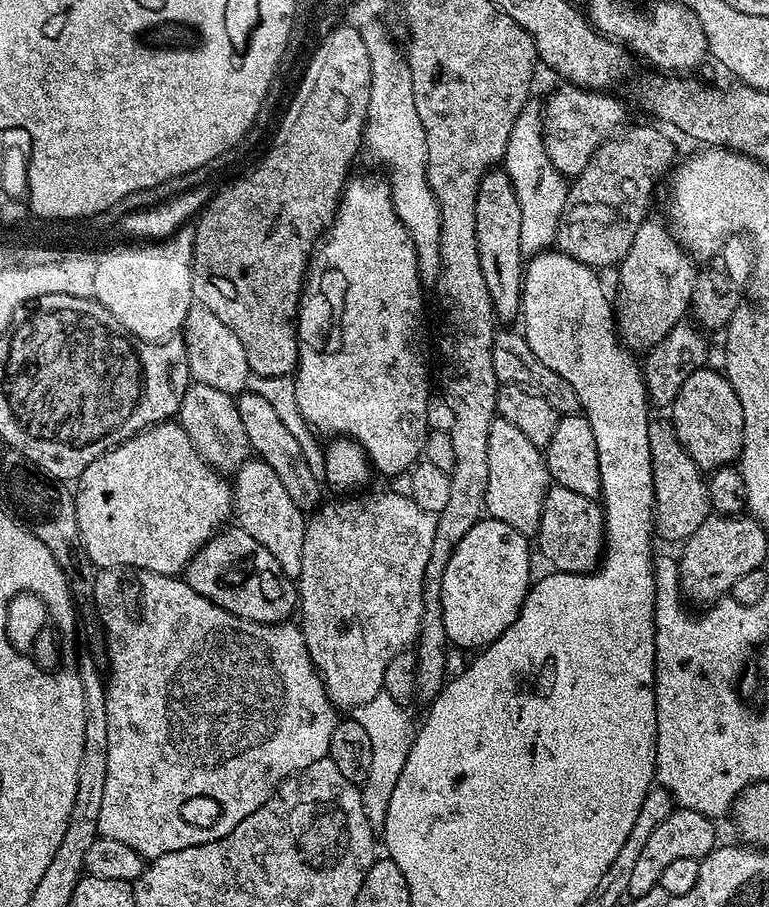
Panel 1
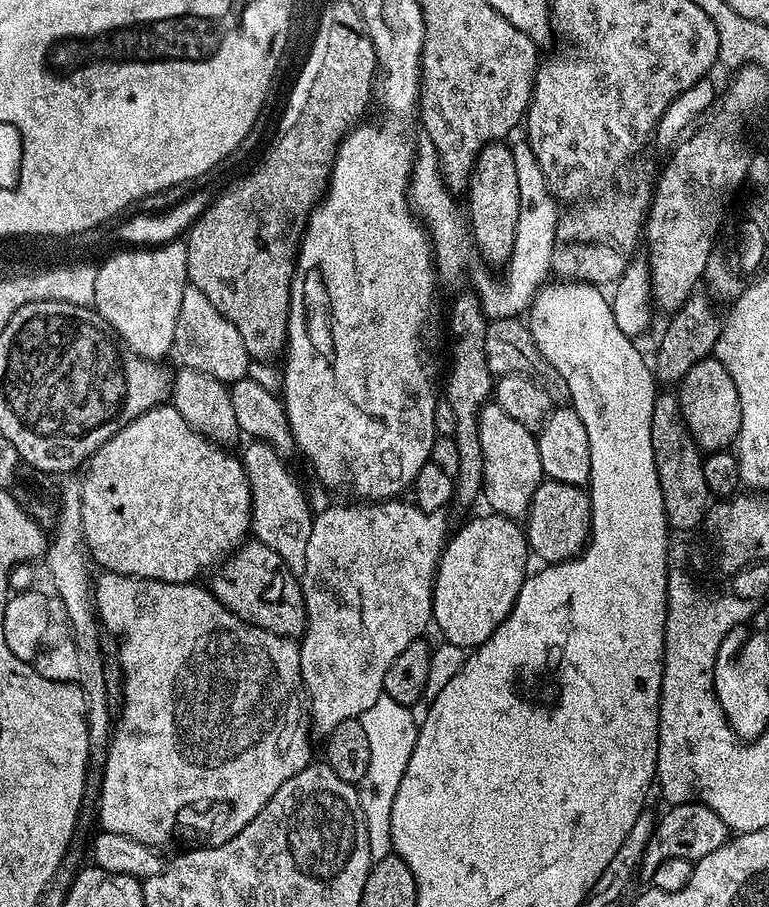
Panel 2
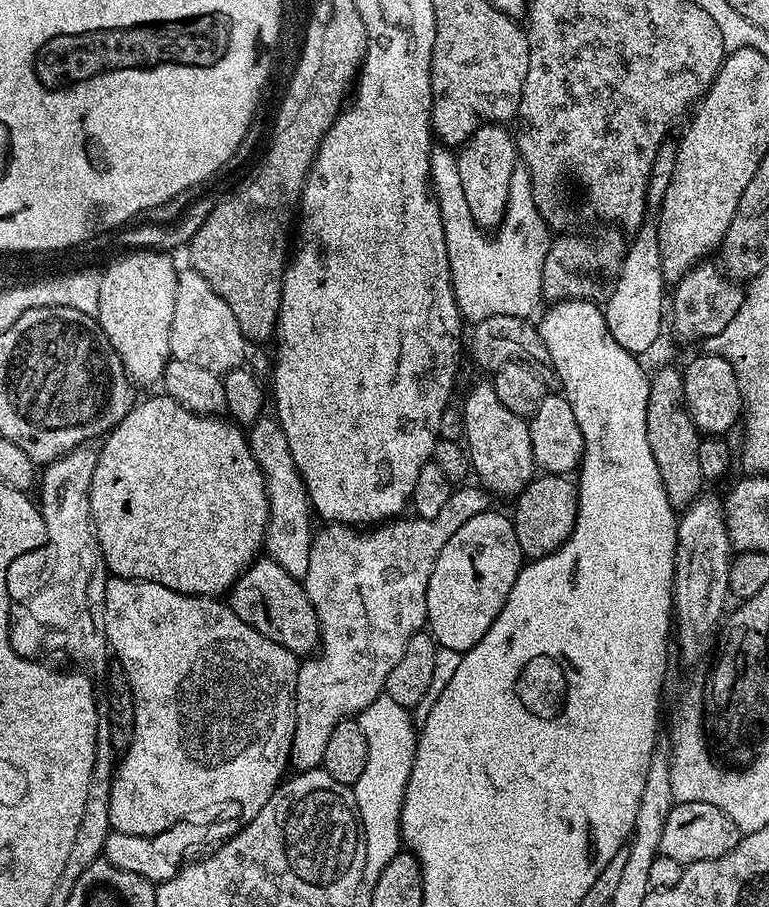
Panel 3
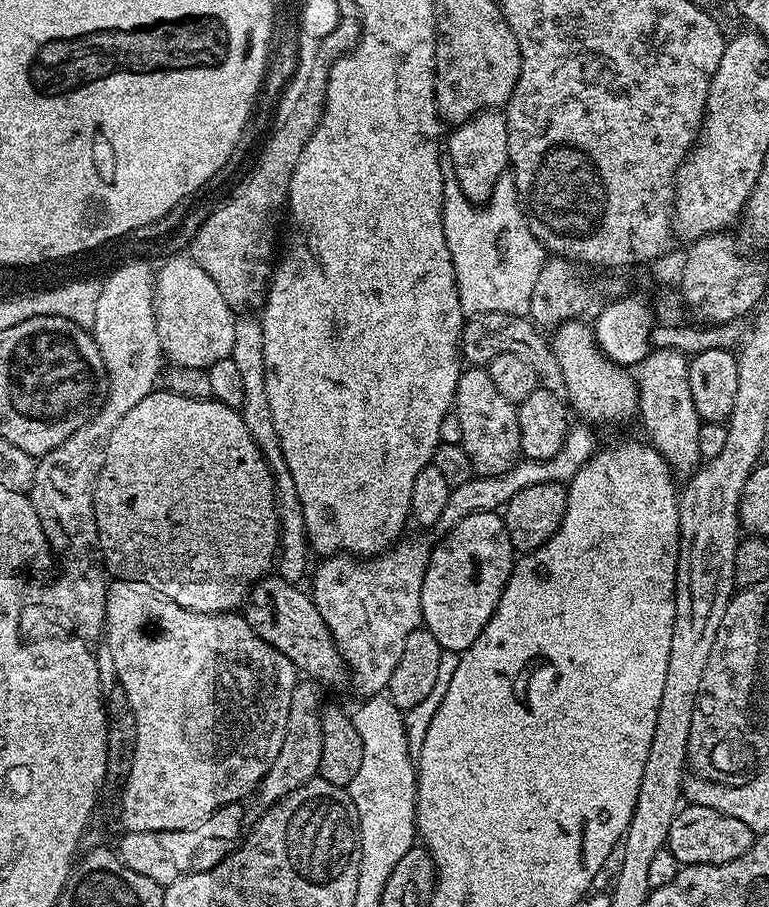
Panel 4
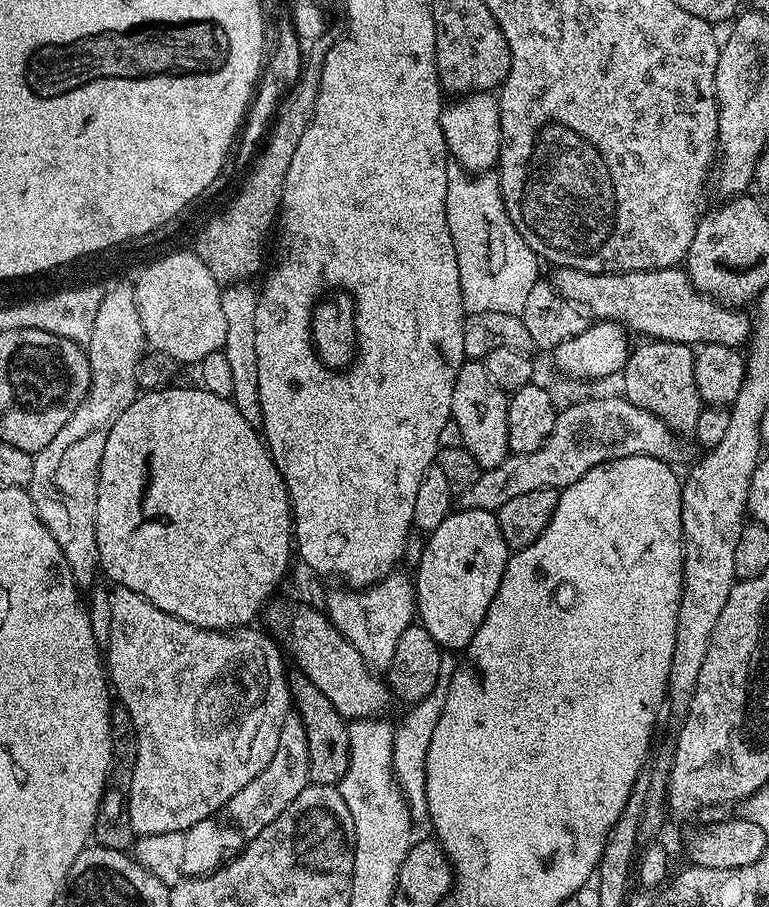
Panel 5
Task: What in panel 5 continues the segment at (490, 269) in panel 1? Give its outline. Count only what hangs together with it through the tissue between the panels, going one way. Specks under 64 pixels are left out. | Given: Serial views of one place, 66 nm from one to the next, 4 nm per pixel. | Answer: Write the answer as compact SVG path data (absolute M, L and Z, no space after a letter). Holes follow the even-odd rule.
M470 92L443 105L440 125L448 155L467 172L488 174L500 162L500 101L492 92Z

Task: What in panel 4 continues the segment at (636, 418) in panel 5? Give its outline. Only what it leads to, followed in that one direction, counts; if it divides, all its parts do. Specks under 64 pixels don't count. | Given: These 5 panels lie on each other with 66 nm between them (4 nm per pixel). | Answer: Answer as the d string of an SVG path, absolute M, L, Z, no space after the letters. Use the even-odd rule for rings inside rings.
M573 423L569 427L566 442L562 442L562 450L558 450L558 454L552 458L545 460L521 459L506 474L498 476L473 475L470 482L453 488L450 498L446 498L446 507L442 510L442 518L438 518L438 522L434 525L435 531L447 534L454 526L458 526L458 522L462 522L462 518L466 518L470 514L500 512L504 505L510 502L510 498L514 498L514 494L518 494L518 490L526 490L526 486L538 486L538 482L564 484L572 481L578 474L578 470L582 470L586 461L591 460L598 451L595 434L587 428L587 426L589 427L587 423L584 424Z

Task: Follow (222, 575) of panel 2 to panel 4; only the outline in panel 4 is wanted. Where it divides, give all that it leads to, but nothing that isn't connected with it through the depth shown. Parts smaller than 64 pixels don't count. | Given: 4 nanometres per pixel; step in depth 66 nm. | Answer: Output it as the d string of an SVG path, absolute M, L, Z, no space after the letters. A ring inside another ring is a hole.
M278 574L259 580L247 598L242 615L258 638L290 658L297 673L324 686L336 684L349 675L348 666L330 634L330 626L326 626L322 614L318 614L318 606L314 606L311 595L293 581L283 580Z

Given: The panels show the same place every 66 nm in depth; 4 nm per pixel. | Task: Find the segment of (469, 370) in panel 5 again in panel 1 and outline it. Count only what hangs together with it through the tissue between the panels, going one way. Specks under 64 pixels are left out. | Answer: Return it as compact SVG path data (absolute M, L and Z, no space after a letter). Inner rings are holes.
M499 418L493 420L490 426L490 442L486 442L486 458L490 466L490 474L486 478L486 494L484 495L484 508L487 515L498 522L506 522L506 526L514 526L524 536L535 537L538 522L542 518L542 502L546 498L550 487L550 477L546 463L545 453L514 422L506 422Z

